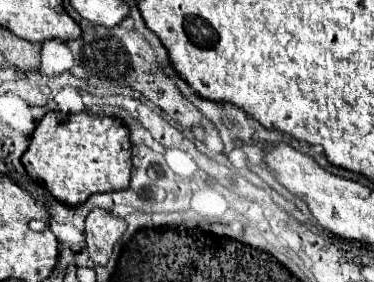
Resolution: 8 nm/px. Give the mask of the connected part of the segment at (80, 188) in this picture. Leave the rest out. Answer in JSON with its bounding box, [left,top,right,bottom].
[22,112,132,206]

